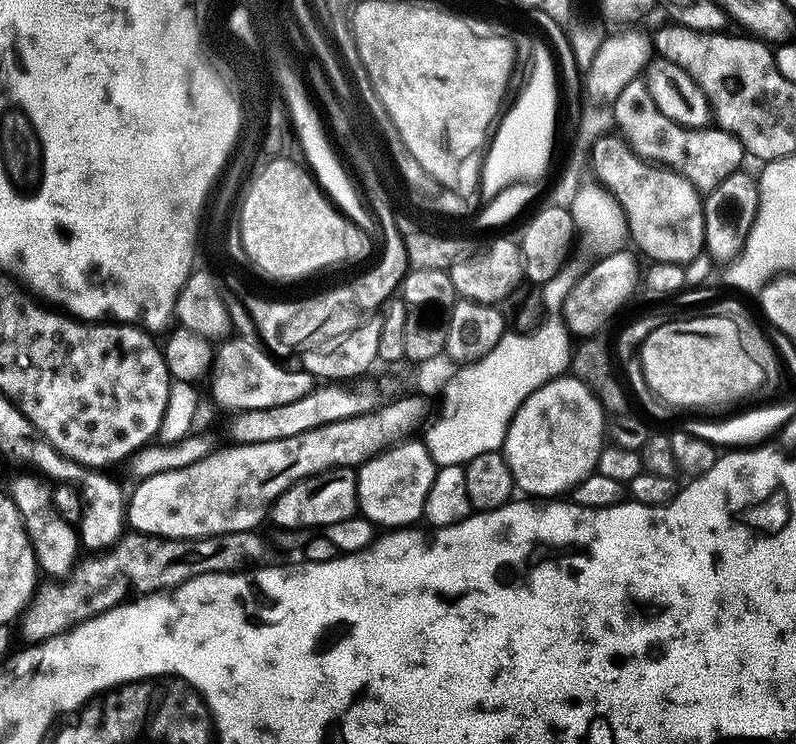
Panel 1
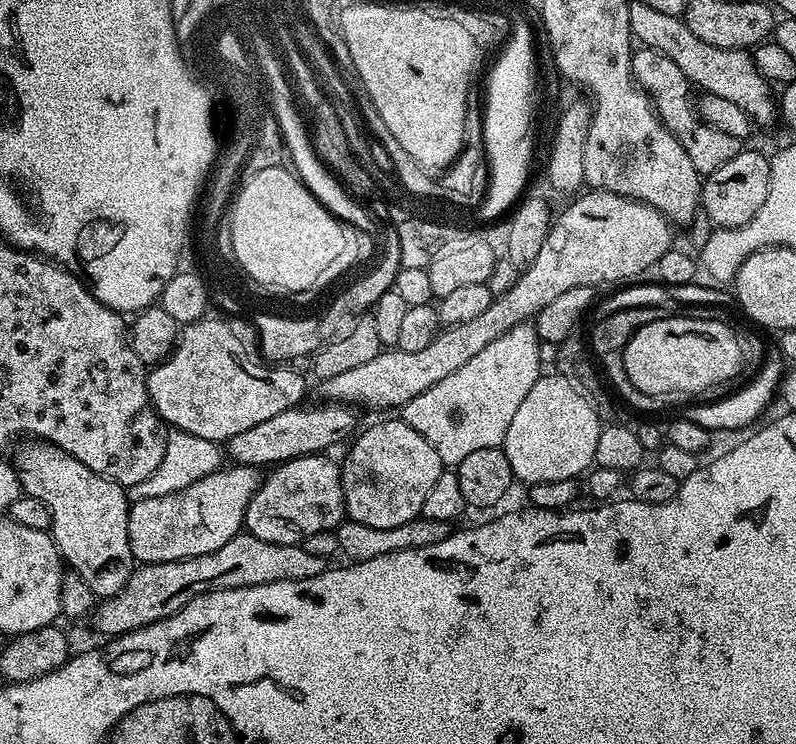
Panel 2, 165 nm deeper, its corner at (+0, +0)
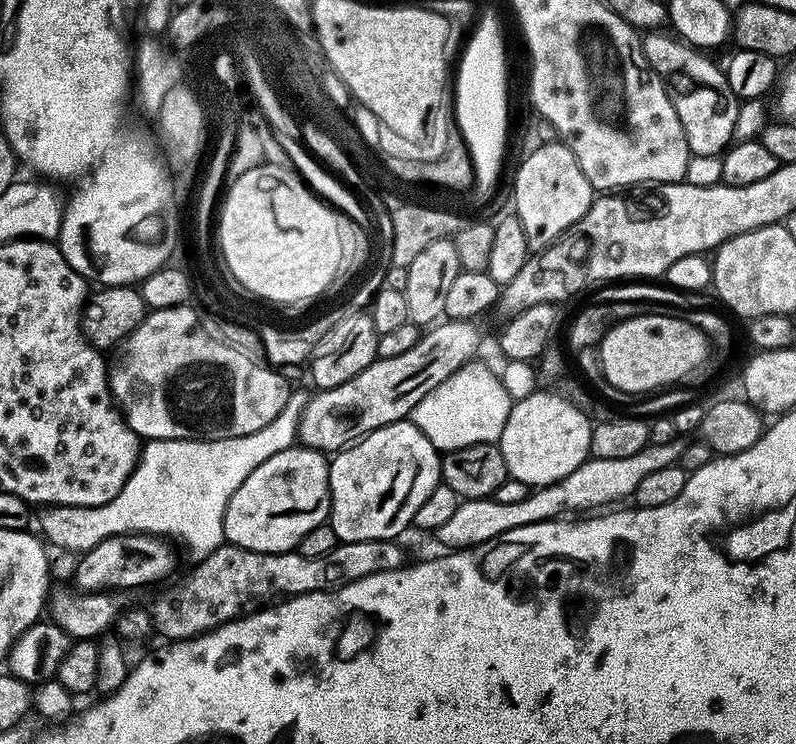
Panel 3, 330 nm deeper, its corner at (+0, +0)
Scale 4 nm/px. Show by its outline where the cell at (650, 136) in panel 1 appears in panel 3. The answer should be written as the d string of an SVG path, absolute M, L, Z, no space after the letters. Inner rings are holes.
M648 34L643 37L644 58L657 76L667 78L668 97L674 106L674 114L678 114L678 122L682 122L689 153L692 156L720 156L733 143L741 101L728 89L721 73L719 76L712 72L705 78L704 84L699 84L686 73L680 72L684 68L684 59L687 58L689 49L675 39L672 41L660 35L664 34Z

